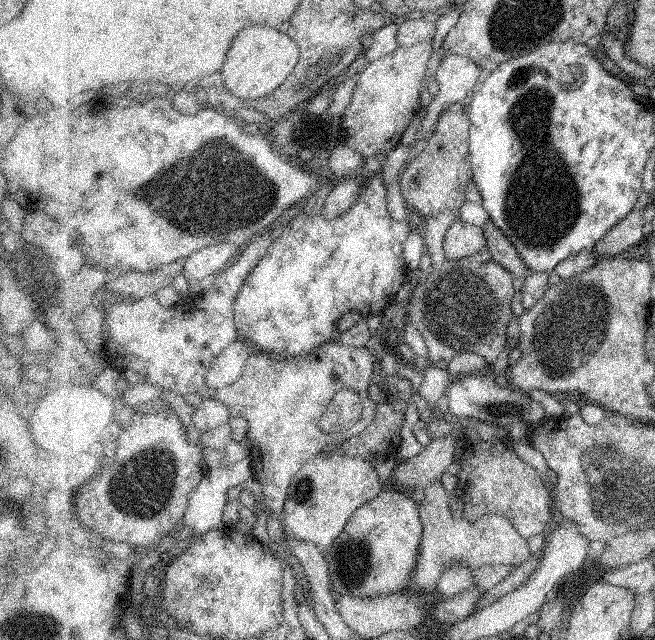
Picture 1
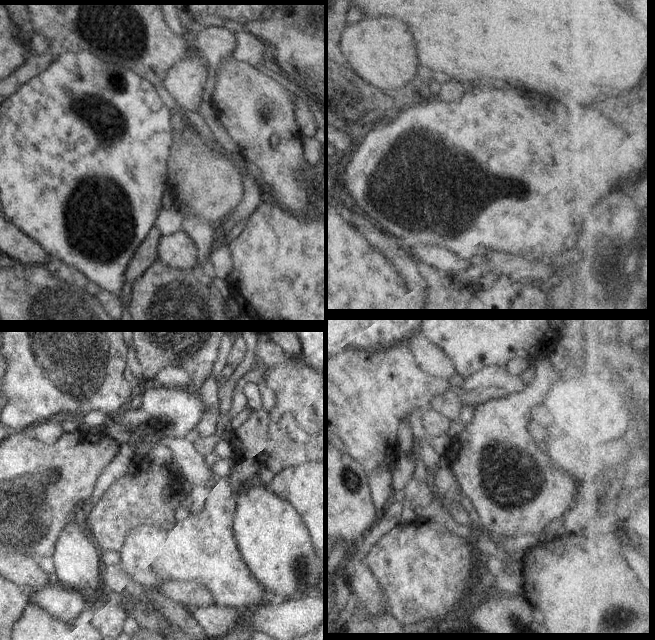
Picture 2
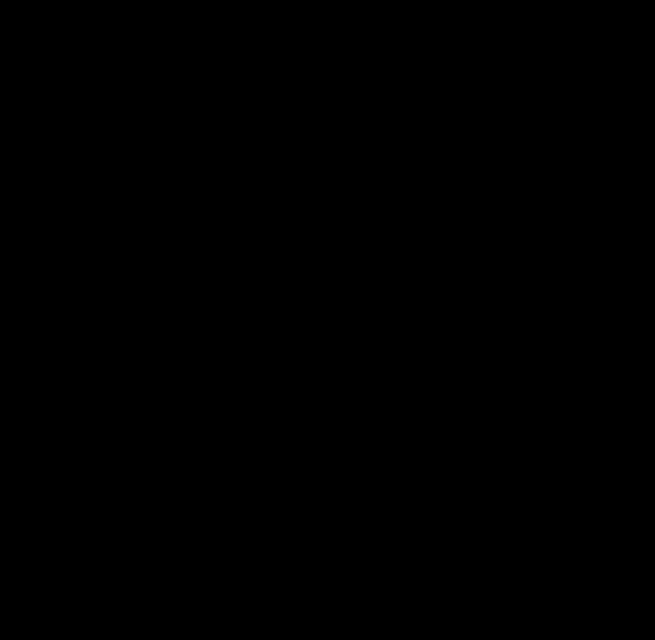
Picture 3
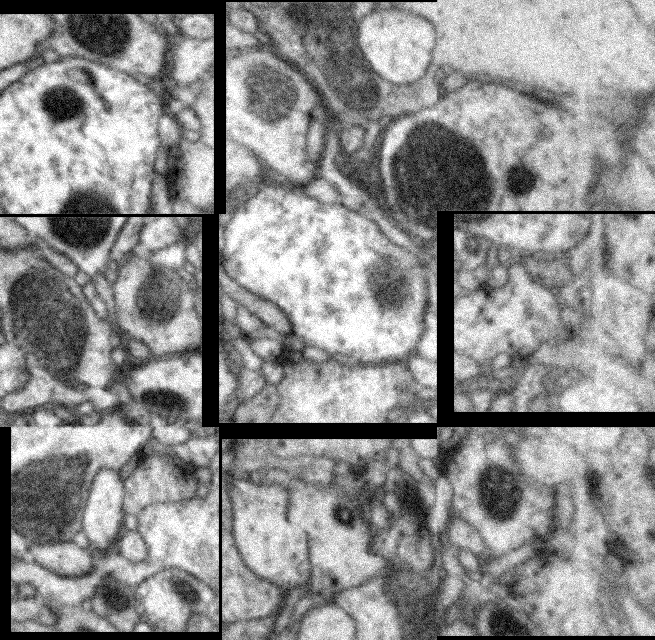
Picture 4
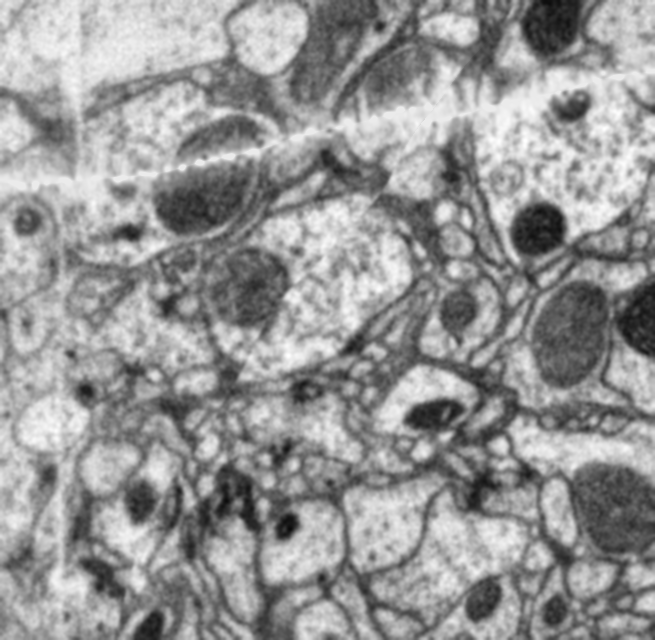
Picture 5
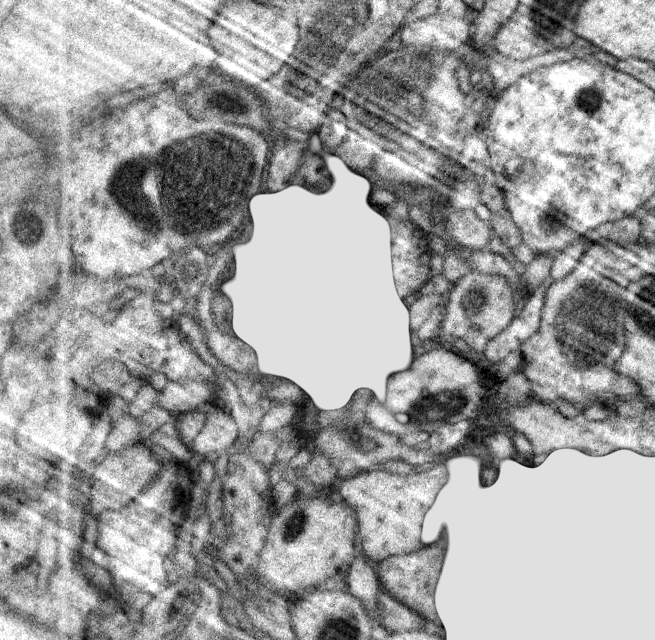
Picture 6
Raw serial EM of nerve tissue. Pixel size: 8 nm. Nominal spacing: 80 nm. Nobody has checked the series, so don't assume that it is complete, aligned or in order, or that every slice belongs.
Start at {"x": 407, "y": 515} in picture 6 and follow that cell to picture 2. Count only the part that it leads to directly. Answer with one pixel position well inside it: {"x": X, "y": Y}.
{"x": 269, "y": 532}

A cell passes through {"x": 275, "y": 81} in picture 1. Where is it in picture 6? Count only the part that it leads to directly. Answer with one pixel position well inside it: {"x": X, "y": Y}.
{"x": 252, "y": 41}

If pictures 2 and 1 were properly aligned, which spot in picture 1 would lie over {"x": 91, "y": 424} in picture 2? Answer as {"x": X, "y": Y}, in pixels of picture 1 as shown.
{"x": 551, "y": 406}

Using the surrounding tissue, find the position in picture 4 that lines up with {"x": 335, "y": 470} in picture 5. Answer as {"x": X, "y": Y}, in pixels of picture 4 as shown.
{"x": 299, "y": 467}

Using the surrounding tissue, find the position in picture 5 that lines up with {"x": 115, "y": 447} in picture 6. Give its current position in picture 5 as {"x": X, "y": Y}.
{"x": 111, "y": 440}

